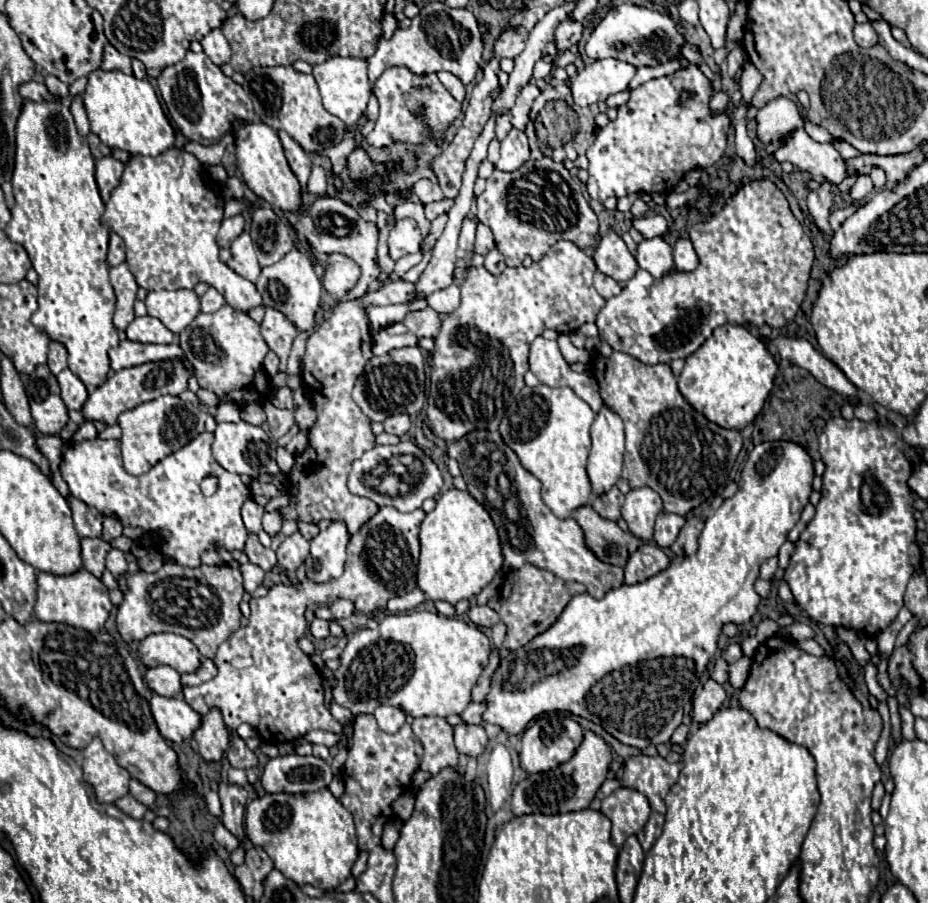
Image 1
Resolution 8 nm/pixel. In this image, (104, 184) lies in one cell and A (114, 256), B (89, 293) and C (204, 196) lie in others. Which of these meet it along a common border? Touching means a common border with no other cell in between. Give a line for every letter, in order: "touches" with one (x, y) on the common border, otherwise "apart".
A: apart
B: touches (96, 183)
C: touches (117, 185)

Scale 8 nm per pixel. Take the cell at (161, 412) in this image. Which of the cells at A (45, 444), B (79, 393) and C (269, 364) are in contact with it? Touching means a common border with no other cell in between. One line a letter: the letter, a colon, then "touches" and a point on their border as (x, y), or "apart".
A: apart
B: apart
C: apart

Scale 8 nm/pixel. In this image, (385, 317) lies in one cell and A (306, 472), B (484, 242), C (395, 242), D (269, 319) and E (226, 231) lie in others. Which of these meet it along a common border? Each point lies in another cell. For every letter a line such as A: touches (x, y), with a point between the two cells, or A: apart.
A: touches (382, 305)
B: apart
C: apart
D: apart
E: apart

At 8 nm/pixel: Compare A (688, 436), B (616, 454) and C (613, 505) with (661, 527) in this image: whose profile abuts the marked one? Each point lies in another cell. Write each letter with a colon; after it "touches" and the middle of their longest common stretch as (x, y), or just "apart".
A: touches (674, 513)
B: apart
C: apart

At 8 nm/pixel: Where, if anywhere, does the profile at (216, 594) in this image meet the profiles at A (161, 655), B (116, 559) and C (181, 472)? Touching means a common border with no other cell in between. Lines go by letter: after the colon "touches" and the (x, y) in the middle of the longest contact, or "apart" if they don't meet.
A: touches (178, 635)
B: touches (125, 581)
C: touches (180, 564)

